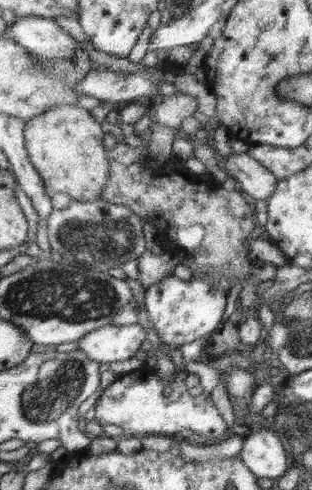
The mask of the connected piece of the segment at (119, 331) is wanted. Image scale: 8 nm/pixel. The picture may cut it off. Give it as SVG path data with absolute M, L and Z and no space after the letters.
M139 323L109 324L83 336L77 342L79 346L77 350L85 352L92 360L100 363L120 362L120 360L128 360L134 356L138 357L144 342L148 342L146 338L148 336Z

